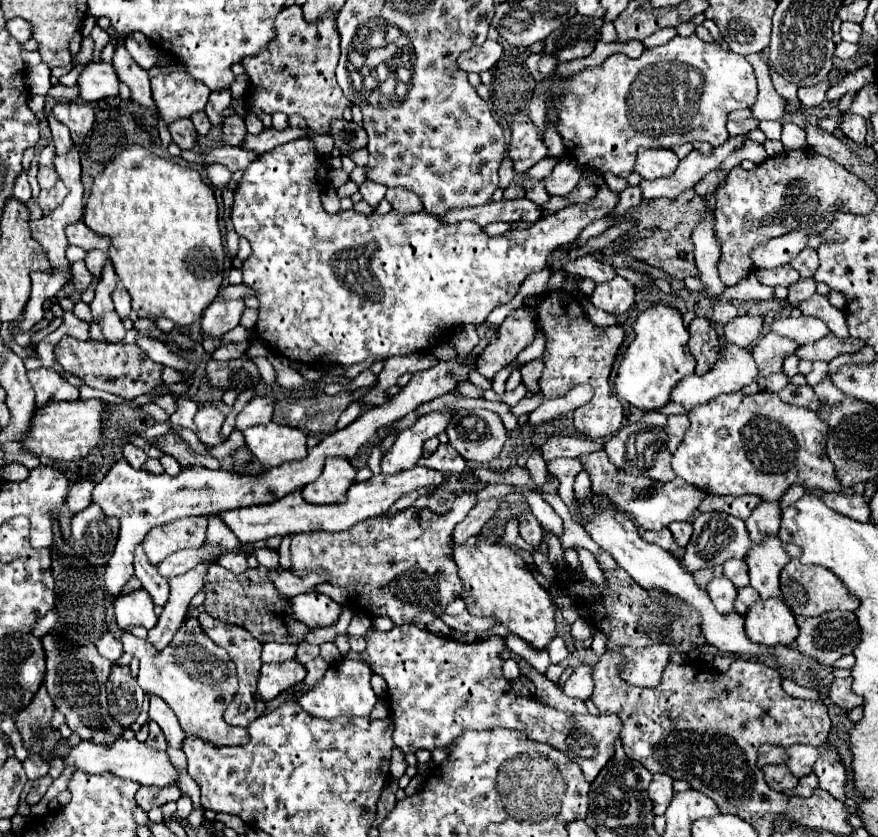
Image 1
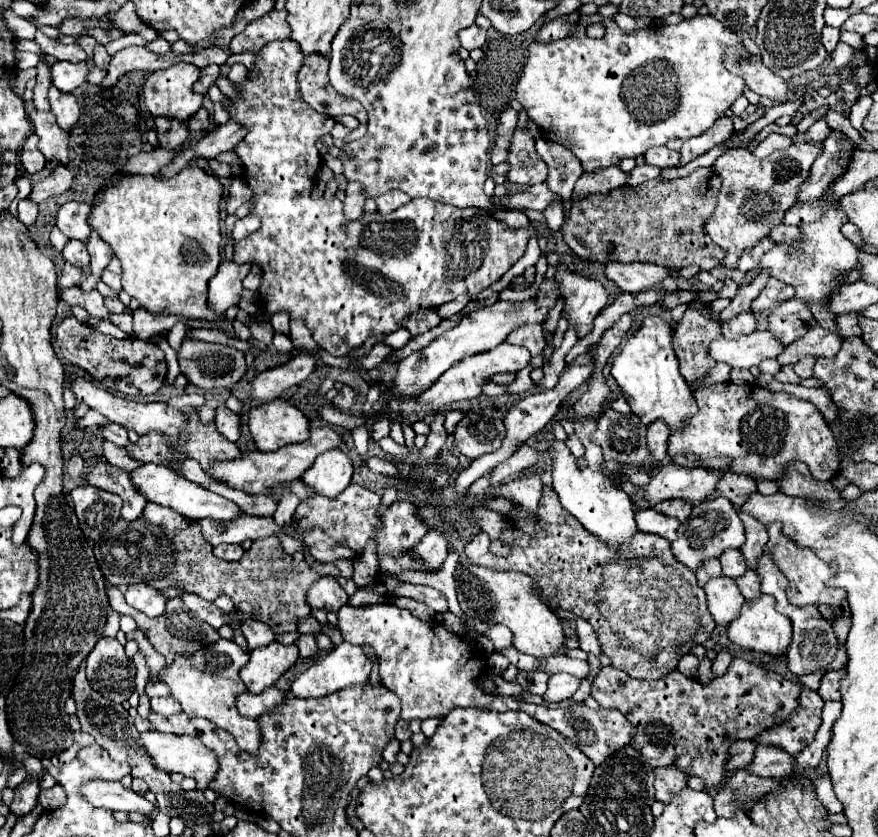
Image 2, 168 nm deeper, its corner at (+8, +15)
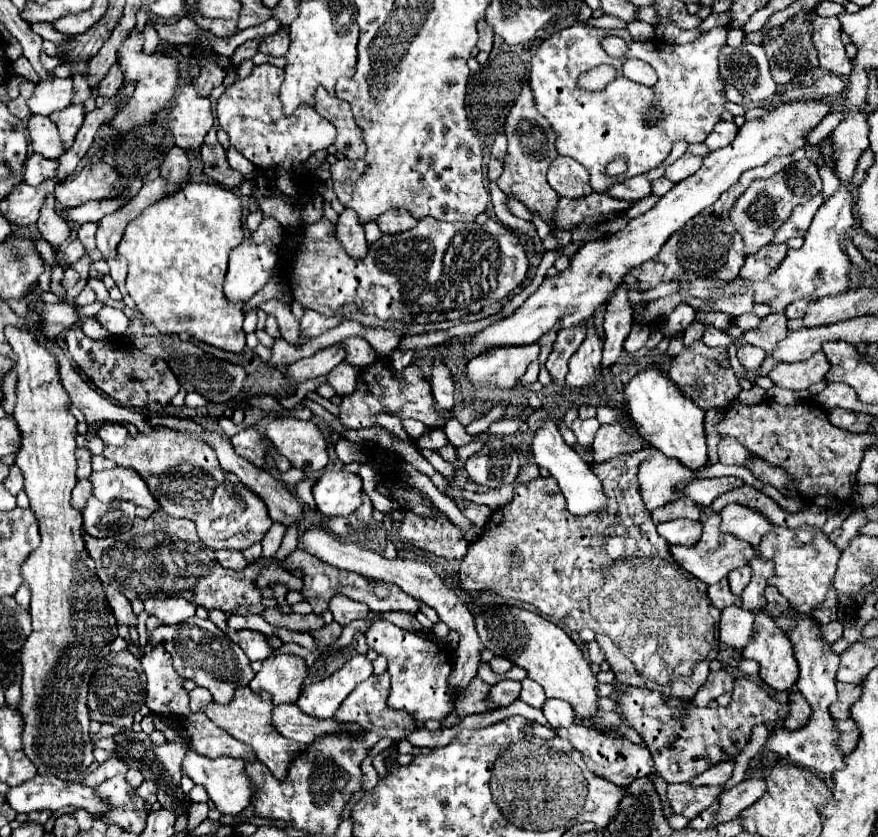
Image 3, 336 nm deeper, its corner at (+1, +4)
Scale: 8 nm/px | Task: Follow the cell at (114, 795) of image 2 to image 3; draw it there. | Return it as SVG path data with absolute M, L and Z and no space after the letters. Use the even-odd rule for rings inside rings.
M35 776L27 784L9 788L5 794L7 804L15 812L35 812L35 810L61 810L63 806L77 806L93 814L105 814L107 804L93 794L91 788L77 782L65 782L57 776Z

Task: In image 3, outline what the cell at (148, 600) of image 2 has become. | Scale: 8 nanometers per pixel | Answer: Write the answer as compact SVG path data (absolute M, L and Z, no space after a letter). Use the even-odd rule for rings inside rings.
M149 598L145 600L145 612L149 616L157 616L165 624L181 624L195 616L197 604L191 604L183 598Z

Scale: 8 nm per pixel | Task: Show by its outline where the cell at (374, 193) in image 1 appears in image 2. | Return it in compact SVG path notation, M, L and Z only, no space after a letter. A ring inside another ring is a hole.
M360 183L346 185L346 199L344 199L344 215L348 221L356 221L364 213L364 187Z

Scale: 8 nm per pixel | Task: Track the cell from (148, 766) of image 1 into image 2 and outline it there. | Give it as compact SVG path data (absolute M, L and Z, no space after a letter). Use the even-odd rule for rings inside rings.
M144 731L140 733L142 747L146 749L146 755L154 761L154 765L166 773L182 773L184 777L194 777L198 783L198 789L206 789L208 781L214 779L214 773L218 771L216 755L210 749L204 749L204 745L196 737L180 737L180 735L168 735L160 731Z

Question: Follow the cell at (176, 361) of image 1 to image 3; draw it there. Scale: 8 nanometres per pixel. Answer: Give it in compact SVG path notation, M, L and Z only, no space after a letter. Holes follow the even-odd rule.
M103 306L95 318L97 318L97 322L99 322L105 330L109 330L113 336L127 332L129 322L131 322L121 310L115 310L115 308L109 308L109 306Z

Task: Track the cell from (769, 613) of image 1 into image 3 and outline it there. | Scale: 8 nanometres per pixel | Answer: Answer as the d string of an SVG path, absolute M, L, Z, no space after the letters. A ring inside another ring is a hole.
M763 612L755 616L755 624L753 624L753 640L749 640L749 644L741 650L741 654L745 658L751 658L759 664L759 676L761 680L771 686L775 692L791 692L795 686L795 680L799 678L799 668L795 664L795 656L791 652L791 642L787 640L787 636L775 626L775 622Z

